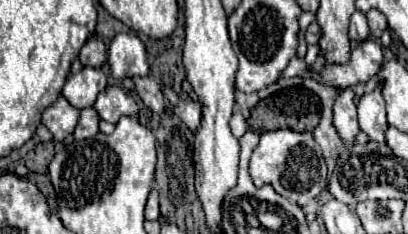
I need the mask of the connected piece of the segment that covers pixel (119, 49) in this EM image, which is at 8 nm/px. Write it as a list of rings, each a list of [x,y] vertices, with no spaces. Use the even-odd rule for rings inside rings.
[[[133,32],[117,34],[109,48],[109,66],[119,80],[125,76],[147,76],[149,62],[143,40]]]

